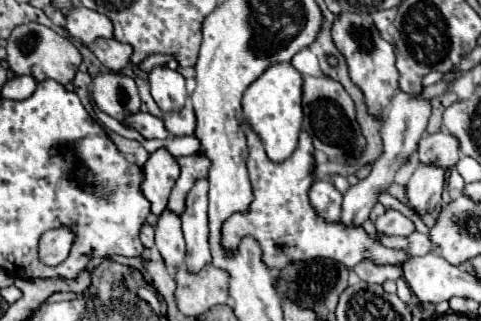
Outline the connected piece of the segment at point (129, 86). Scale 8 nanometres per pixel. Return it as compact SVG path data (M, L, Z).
M101 72L93 76L91 92L97 108L117 120L139 112L139 92L135 80L119 72Z

